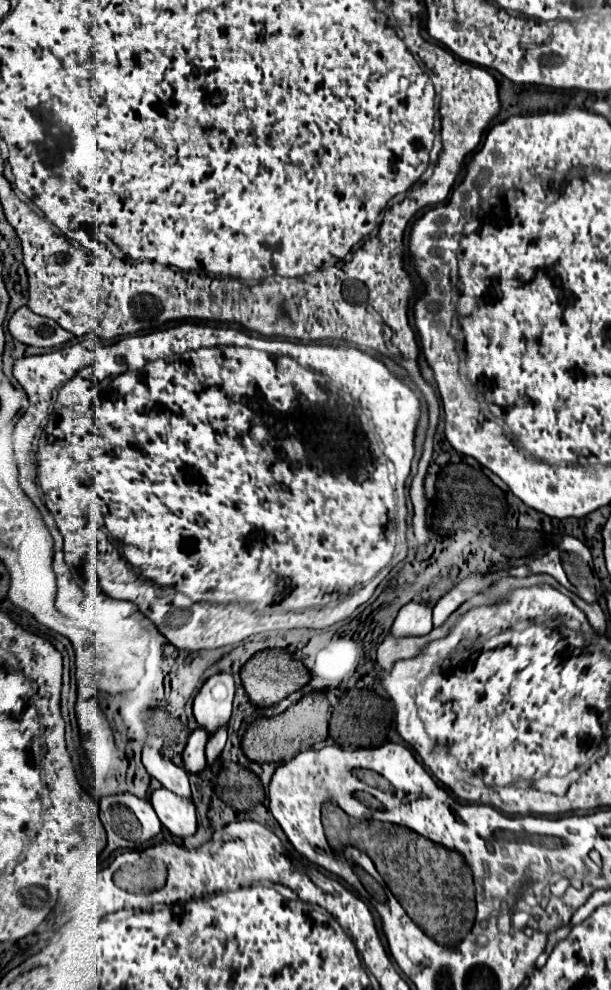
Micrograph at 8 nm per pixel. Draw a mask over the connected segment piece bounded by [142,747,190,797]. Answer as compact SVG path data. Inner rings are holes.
M144 747L142 749L142 763L146 771L158 779L166 789L190 797L190 785L188 785L188 773L182 767L176 767L166 755L162 755L158 749Z

